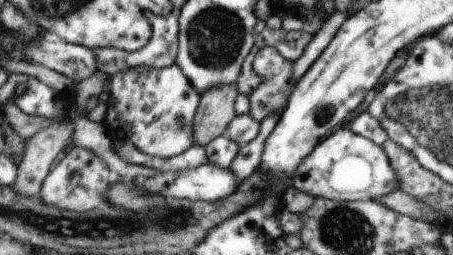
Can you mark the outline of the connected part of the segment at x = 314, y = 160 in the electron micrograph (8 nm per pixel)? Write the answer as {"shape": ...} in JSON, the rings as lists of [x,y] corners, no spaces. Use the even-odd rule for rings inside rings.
{"shape":[[[342,127],[323,139],[302,162],[292,187],[315,198],[322,197],[333,201],[376,201],[381,196],[399,190],[397,184],[397,173],[389,164],[385,150],[366,137]]]}

